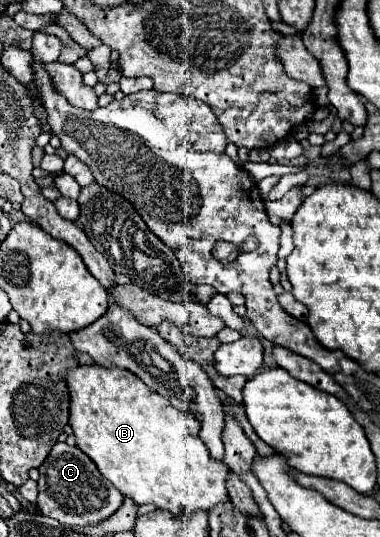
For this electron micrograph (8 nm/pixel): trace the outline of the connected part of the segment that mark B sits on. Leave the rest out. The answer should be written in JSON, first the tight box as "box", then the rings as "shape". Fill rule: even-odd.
{"box":[65,366,231,518],"shape":[[[79,366],[65,374],[69,392],[71,392],[71,418],[73,434],[77,446],[97,464],[101,474],[113,482],[113,486],[131,498],[135,504],[153,504],[159,510],[171,512],[175,518],[193,512],[207,512],[217,504],[231,504],[227,494],[227,476],[231,470],[213,460],[207,446],[203,444],[199,430],[201,424],[191,416],[183,414],[171,406],[161,394],[155,394],[145,386],[145,382],[121,368],[103,368],[103,366]]]}

